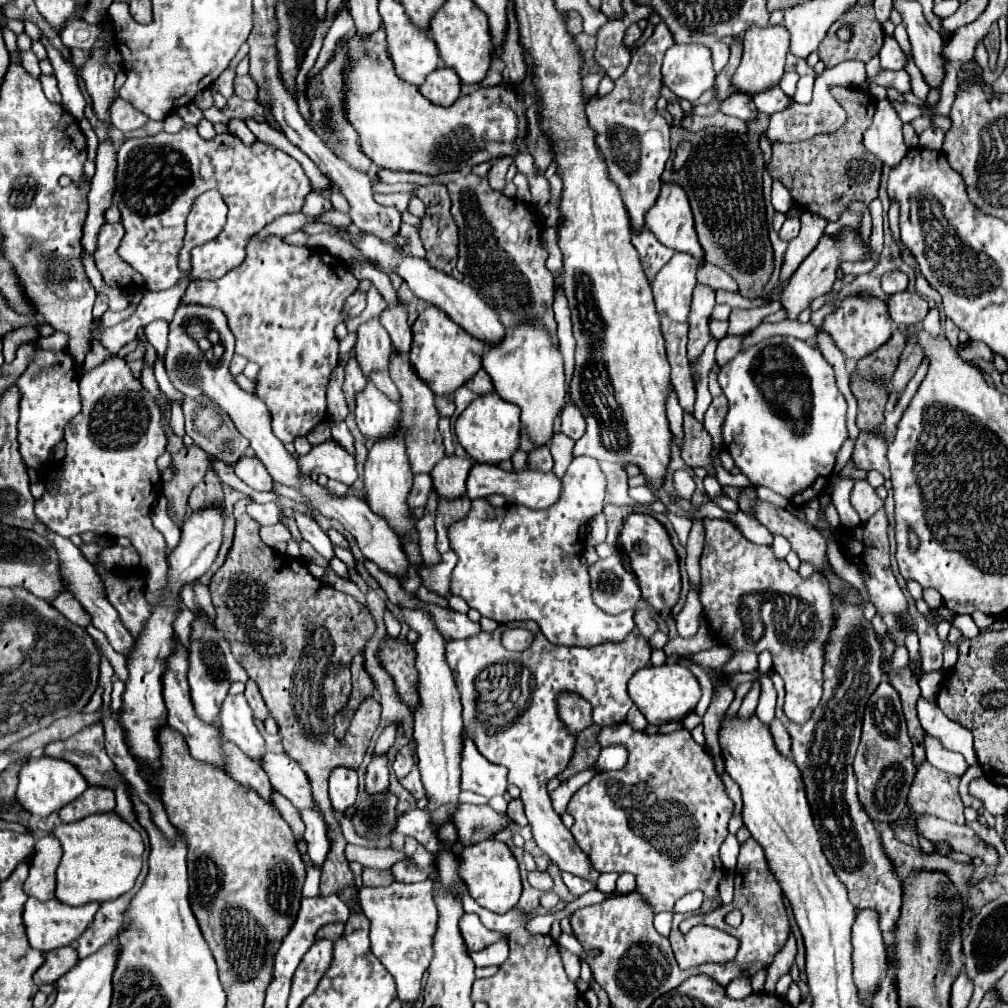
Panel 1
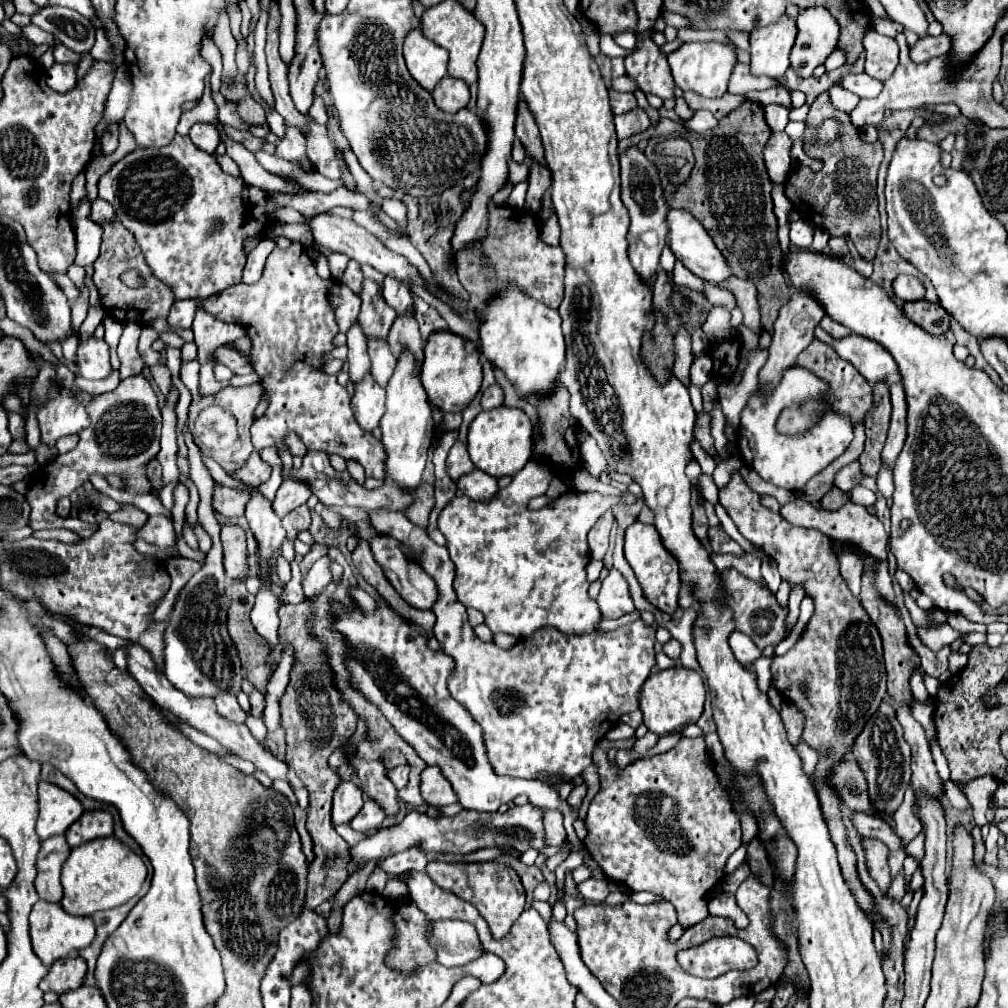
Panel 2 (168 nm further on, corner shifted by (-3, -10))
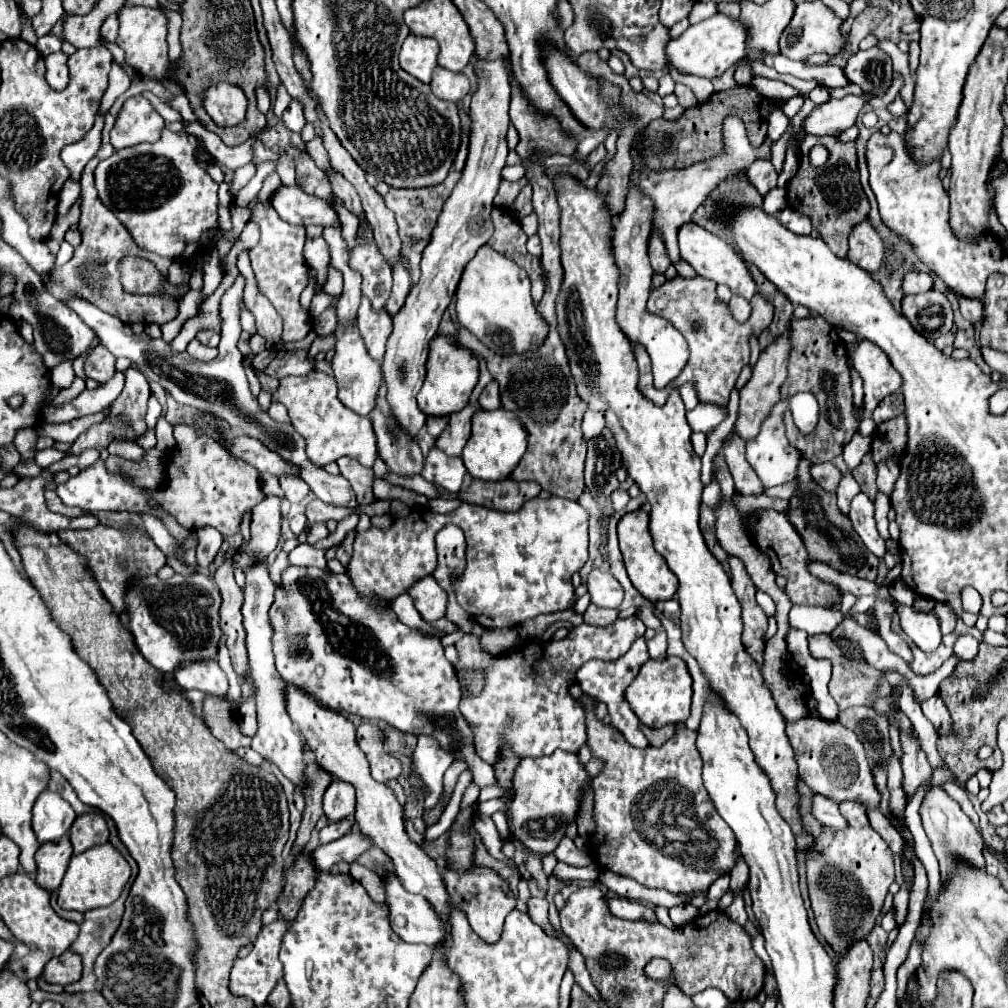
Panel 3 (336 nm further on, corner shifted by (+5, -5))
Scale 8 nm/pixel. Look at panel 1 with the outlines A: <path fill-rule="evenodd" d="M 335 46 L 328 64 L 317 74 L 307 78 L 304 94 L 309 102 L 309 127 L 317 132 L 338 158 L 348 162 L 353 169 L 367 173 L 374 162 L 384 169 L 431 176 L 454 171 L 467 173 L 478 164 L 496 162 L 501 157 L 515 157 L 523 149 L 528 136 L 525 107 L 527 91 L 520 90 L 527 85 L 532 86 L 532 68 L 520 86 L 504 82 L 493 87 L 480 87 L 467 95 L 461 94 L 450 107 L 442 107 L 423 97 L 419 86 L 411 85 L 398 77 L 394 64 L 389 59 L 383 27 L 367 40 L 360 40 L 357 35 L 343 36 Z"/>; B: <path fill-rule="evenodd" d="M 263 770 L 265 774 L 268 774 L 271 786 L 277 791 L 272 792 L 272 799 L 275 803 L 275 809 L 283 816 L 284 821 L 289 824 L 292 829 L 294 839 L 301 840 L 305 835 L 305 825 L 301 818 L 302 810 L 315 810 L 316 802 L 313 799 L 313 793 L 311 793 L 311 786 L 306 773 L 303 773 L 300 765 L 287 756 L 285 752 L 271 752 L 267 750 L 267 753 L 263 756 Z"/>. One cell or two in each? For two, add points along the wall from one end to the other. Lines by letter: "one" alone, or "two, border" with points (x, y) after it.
A: two, border (348, 37), (346, 119), (356, 130), (358, 147), (373, 161)
B: two, border (277, 791), (289, 801), (300, 812)

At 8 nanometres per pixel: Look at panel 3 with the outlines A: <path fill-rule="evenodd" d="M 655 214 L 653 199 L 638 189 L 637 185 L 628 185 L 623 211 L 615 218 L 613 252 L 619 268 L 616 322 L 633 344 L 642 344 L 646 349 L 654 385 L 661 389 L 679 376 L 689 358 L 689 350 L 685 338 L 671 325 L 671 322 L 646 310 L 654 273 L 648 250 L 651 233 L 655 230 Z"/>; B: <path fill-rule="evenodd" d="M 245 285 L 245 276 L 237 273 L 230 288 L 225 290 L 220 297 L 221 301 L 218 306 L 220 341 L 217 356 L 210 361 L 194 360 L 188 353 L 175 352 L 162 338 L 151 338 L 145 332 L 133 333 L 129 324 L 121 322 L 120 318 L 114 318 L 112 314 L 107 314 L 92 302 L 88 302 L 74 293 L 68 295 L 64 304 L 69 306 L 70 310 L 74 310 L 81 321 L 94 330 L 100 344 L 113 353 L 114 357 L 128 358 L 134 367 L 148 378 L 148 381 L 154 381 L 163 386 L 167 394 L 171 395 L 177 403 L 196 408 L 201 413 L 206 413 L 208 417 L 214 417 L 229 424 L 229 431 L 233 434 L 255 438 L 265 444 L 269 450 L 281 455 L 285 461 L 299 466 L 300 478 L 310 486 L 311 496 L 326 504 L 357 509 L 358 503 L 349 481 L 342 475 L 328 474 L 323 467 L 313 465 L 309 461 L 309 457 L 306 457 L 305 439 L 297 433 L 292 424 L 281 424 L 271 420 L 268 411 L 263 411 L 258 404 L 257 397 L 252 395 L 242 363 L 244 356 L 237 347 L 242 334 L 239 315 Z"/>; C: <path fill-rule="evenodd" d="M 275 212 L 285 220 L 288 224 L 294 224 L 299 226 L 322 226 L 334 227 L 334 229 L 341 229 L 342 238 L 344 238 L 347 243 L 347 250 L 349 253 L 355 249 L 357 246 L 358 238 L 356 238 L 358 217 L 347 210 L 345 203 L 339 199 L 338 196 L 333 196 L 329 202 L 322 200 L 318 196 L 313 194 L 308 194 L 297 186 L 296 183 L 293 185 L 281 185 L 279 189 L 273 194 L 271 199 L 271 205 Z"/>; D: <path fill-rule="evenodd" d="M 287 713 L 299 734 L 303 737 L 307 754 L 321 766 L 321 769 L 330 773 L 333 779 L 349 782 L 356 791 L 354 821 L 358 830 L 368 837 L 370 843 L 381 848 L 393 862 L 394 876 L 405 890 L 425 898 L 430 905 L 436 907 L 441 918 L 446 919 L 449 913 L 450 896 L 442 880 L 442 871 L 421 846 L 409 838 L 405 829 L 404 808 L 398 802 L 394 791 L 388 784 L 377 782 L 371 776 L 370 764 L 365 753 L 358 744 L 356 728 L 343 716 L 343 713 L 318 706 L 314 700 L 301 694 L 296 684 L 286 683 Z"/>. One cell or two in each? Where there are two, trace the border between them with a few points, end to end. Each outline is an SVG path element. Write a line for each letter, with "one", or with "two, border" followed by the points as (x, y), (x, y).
A: one
B: one
C: two, border (329, 201), (330, 206), (340, 219), (340, 228)
D: one

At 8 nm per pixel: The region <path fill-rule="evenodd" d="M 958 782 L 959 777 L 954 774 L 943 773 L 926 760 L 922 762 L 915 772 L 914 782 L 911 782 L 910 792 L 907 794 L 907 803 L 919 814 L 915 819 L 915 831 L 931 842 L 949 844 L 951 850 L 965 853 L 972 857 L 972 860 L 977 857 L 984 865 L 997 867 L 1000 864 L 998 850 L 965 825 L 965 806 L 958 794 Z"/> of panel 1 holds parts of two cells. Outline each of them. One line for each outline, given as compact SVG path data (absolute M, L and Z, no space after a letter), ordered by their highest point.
M922 762L911 782L907 803L919 816L934 816L964 825L964 804L958 794L959 777Z
M918 816L915 831L931 842L947 843L951 850L980 859L984 865L997 867L1000 864L998 850L986 843L968 825L957 825L934 816Z

